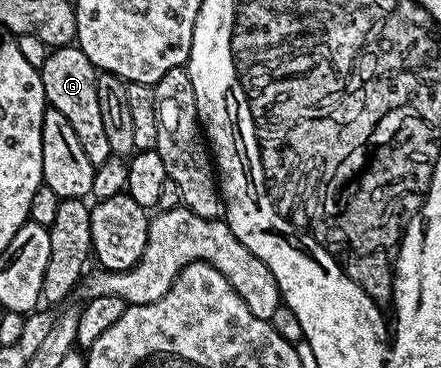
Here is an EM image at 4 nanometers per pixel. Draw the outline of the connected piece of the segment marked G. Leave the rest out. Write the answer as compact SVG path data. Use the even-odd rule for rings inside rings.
M70 45L52 48L47 61L39 70L46 104L59 109L59 113L67 117L67 122L71 124L74 133L79 136L79 141L83 144L83 153L87 153L87 161L91 161L94 168L103 165L113 155L113 150L107 141L107 133L103 130L103 117L99 113L97 68L83 54L80 47Z

